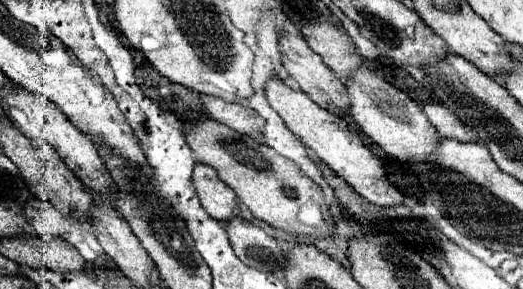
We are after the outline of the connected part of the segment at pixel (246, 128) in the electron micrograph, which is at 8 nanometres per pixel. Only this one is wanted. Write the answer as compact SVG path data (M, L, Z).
M200 95L200 97L206 113L212 119L238 131L240 135L258 137L260 131L264 131L264 119L260 119L260 115L256 115L256 111L252 111L250 107L244 107L240 103L226 103L222 99L214 99L208 95Z

